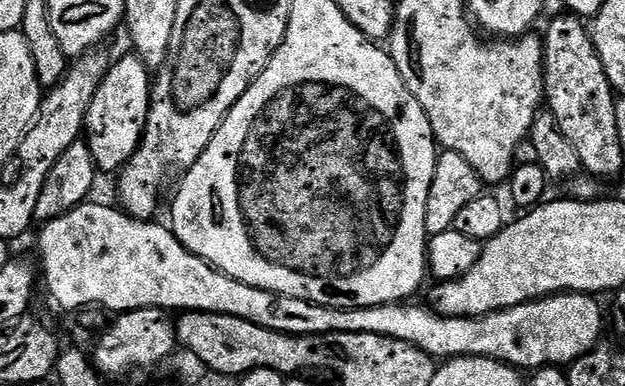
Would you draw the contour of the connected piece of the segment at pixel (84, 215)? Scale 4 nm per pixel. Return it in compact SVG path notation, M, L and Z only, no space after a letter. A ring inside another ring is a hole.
M88 202L86 204L79 204L69 214L65 214L56 220L48 220L42 225L43 233L39 236L39 252L43 255L43 272L41 268L41 276L47 279L47 288L51 291L51 296L63 308L75 308L74 310L82 309L102 309L107 314L122 314L125 312L132 312L133 310L141 310L142 308L162 308L164 310L172 310L171 308L179 308L180 313L188 312L216 312L222 316L236 316L237 318L245 318L249 322L253 322L257 326L265 326L274 332L281 334L289 334L290 336L323 336L326 332L372 332L373 334L381 334L389 338L397 338L401 342L409 342L413 346L417 346L421 350L425 350L431 355L432 358L438 358L440 361L446 362L455 360L458 356L484 356L485 358L493 358L499 360L503 364L510 364L513 368L520 370L534 370L537 368L550 368L552 366L570 366L577 358L581 358L585 354L589 354L595 349L595 345L600 343L603 332L603 324L605 328L605 308L598 304L596 297L591 294L584 294L582 292L569 292L557 296L545 296L541 300L533 300L529 304L518 304L512 308L506 308L500 312L490 312L484 316L441 316L438 312L430 310L428 307L424 308L407 308L406 303L400 302L397 304L382 304L376 308L326 308L320 304L313 302L305 302L297 298L289 298L282 296L276 292L269 290L261 290L257 286L249 286L240 280L234 280L231 276L226 276L225 273L214 268L208 260L203 260L197 254L190 252L181 241L171 231L166 223L159 224L160 222L152 222L150 220L135 220L132 216L127 215L122 207L114 206L110 208L107 204L94 204Z

